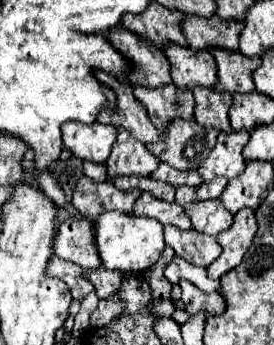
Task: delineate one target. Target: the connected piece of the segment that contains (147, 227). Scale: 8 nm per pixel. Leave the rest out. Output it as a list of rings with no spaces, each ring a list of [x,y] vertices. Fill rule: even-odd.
[[[106,211],[94,221],[94,243],[98,255],[102,259],[102,267],[108,271],[122,271],[122,273],[144,273],[160,259],[164,251],[164,237],[162,225],[156,219],[144,219],[126,215],[122,211]]]

